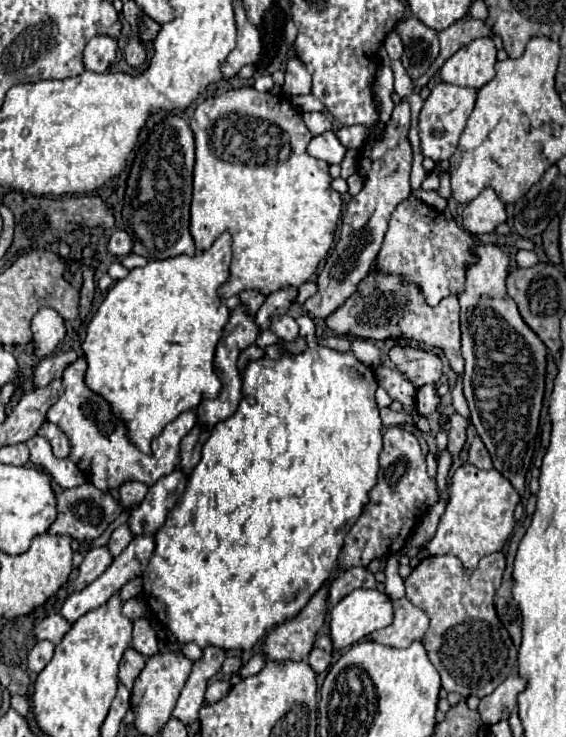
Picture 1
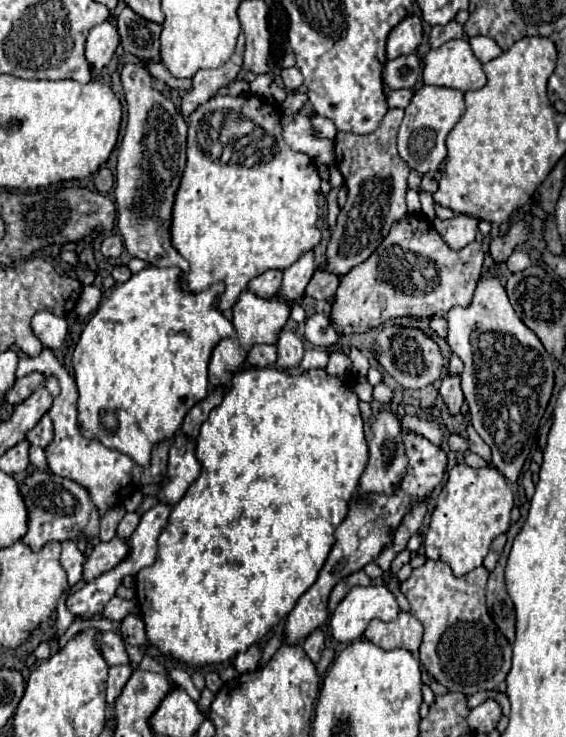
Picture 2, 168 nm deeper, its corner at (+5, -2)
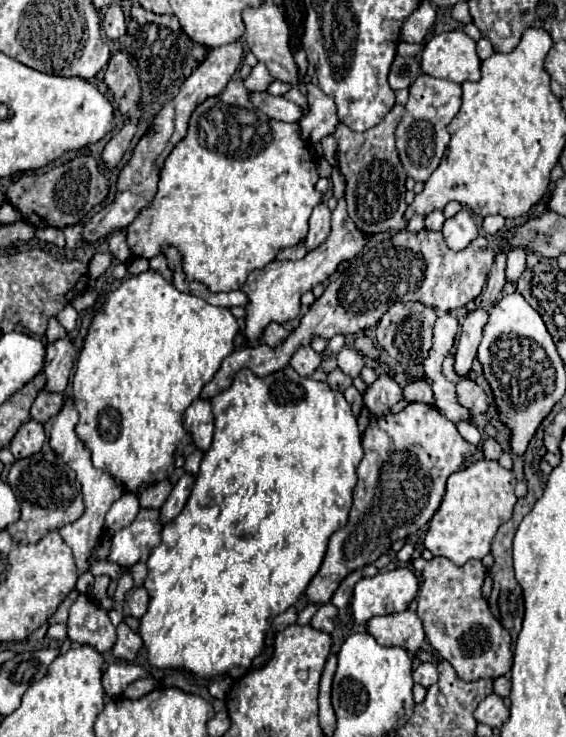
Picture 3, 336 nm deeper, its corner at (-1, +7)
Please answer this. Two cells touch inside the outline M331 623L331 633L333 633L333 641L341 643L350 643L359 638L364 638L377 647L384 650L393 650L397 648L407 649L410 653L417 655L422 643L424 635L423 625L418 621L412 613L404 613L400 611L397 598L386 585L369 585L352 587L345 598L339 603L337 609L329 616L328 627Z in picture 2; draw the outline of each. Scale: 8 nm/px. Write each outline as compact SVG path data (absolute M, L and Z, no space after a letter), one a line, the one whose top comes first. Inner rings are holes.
M369 585L352 587L337 609L329 616L328 627L331 623L333 641L350 643L362 638L373 618L380 621L393 621L399 615L400 608L395 594L386 585Z
M400 611L393 621L380 621L373 618L362 638L371 641L384 650L407 649L417 655L424 635L423 625L412 613Z

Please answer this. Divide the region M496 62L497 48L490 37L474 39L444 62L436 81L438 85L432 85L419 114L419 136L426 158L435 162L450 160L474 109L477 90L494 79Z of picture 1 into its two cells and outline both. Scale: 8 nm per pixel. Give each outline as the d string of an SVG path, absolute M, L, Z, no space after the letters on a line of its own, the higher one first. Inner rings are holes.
M490 37L474 39L444 62L438 79L463 87L481 89L495 76L497 48Z
M436 81L436 87L432 85L429 97L419 114L419 136L424 156L435 162L450 160L458 148L460 136L466 127L468 117L472 114L474 104L478 96L477 89L463 87Z

